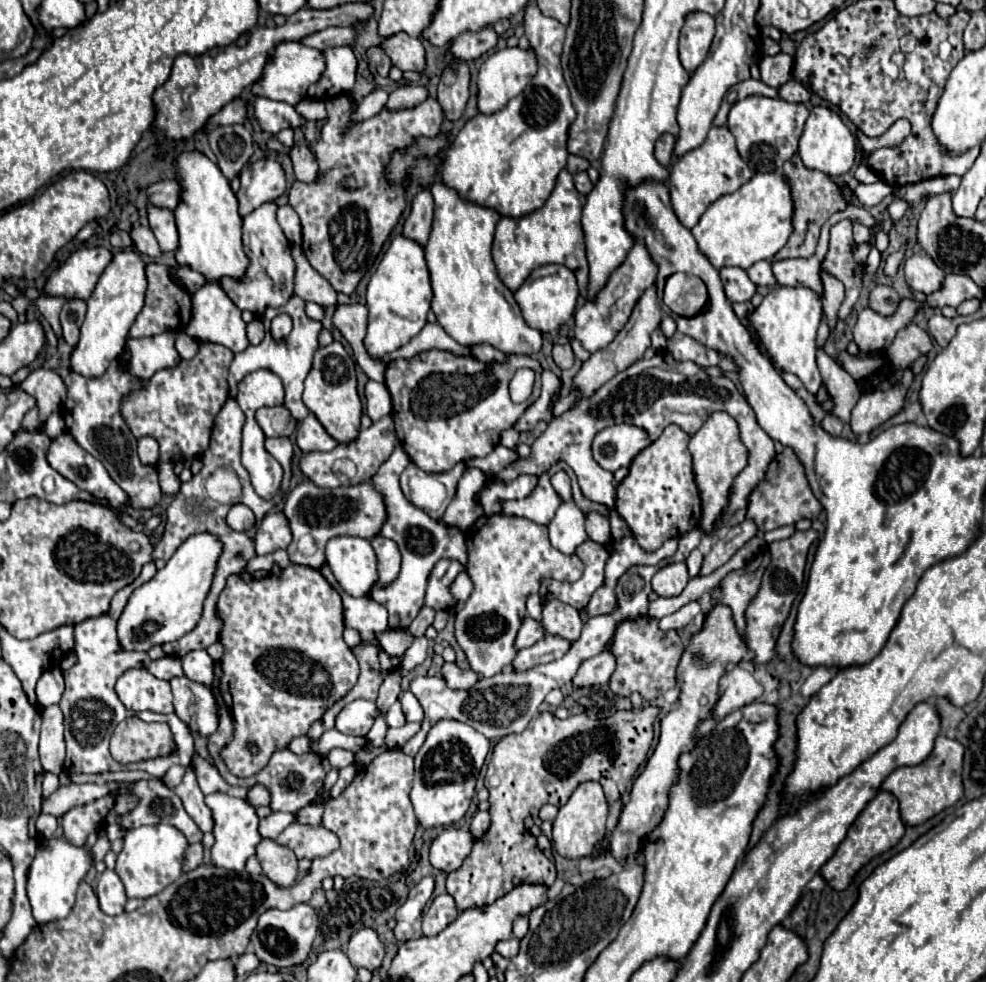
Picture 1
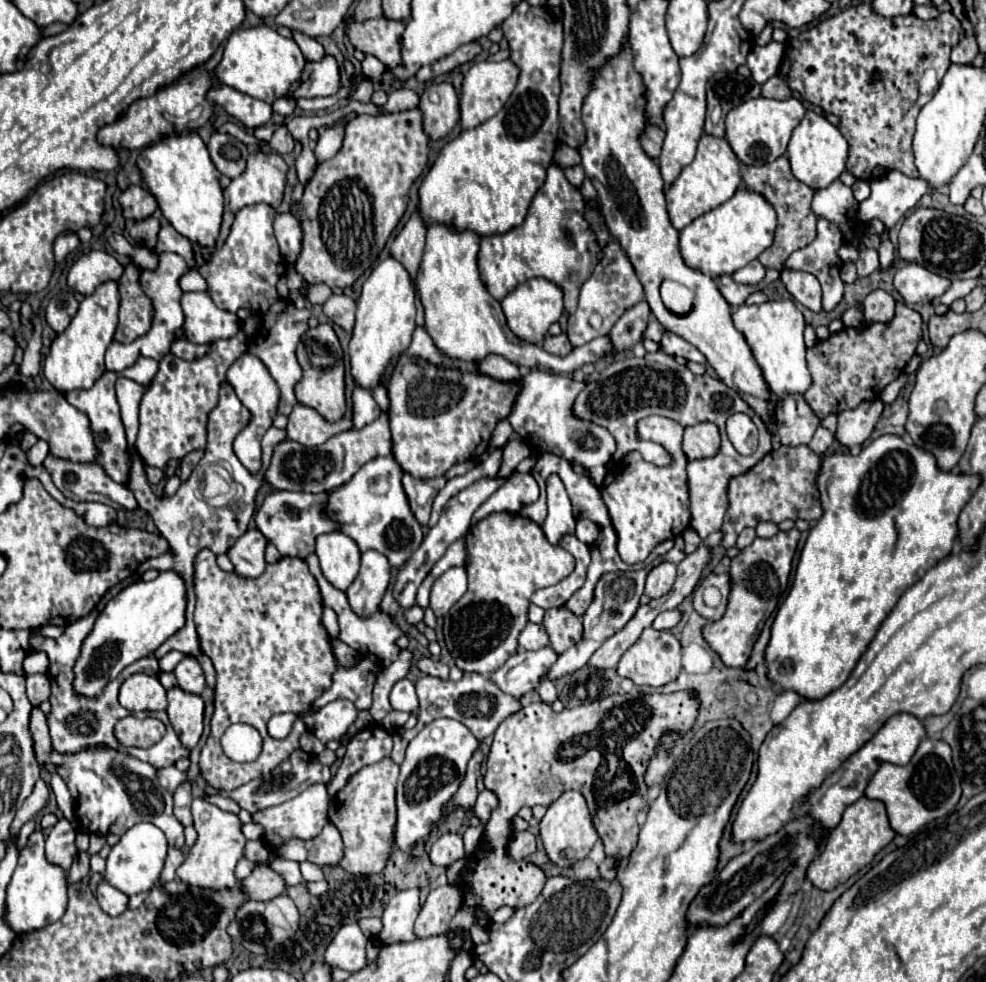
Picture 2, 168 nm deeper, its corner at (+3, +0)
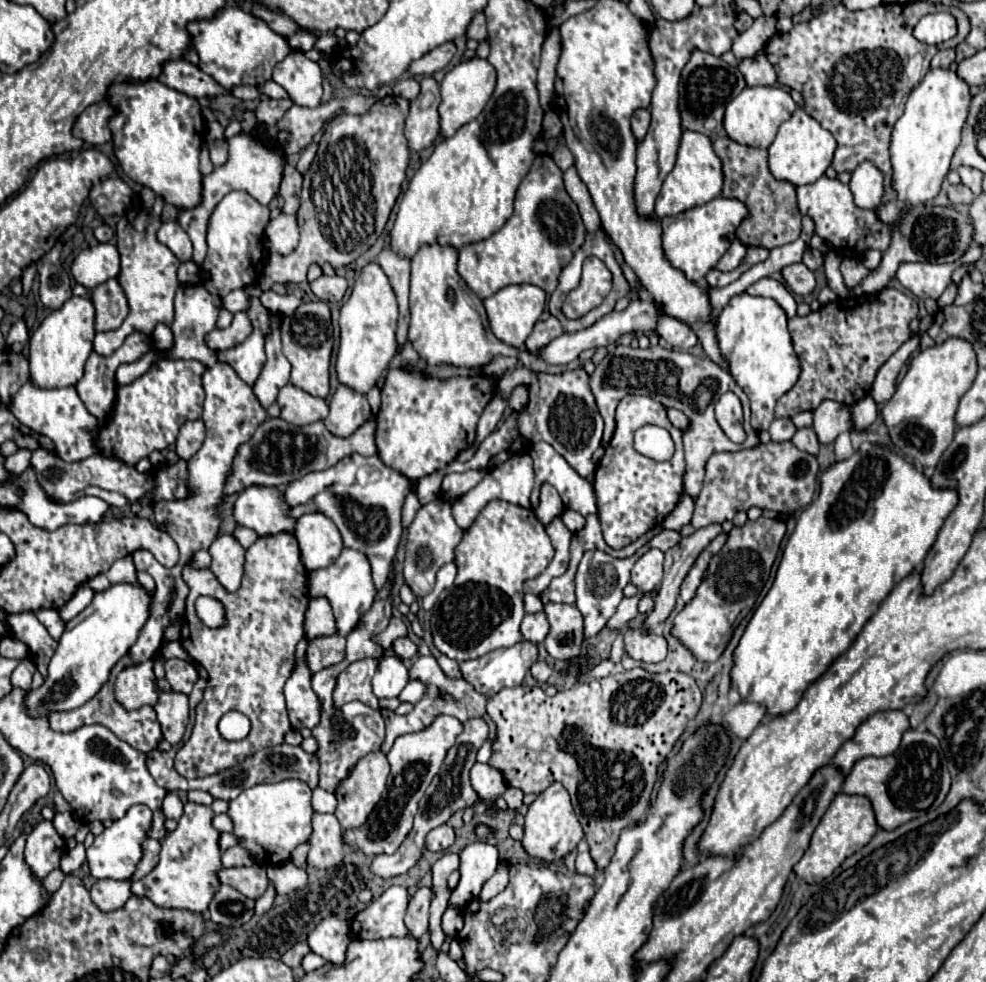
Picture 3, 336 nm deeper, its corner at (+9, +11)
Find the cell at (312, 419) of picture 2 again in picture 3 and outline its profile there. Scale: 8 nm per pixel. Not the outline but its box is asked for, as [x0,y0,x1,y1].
[276,383,326,425]

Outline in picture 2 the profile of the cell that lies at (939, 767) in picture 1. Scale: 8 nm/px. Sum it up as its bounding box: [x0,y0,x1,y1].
[866,738,960,836]

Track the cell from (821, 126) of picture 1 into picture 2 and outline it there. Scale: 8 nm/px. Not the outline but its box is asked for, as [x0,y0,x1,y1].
[788,110,848,190]

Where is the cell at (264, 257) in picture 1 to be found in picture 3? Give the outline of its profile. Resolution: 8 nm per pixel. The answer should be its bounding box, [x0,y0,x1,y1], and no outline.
[200,191,270,297]

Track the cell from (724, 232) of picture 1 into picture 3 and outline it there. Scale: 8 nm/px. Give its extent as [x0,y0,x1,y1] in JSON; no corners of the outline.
[660,197,746,283]

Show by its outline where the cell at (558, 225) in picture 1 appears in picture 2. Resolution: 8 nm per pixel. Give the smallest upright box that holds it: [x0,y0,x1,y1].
[478,164,602,314]

